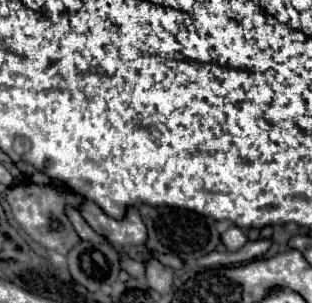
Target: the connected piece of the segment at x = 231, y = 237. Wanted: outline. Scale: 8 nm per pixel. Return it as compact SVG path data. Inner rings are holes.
M230 226L230 228L222 234L222 242L224 242L224 246L226 246L230 252L236 252L236 250L240 250L240 248L248 242L248 238L244 236L244 232L242 232L238 226Z

